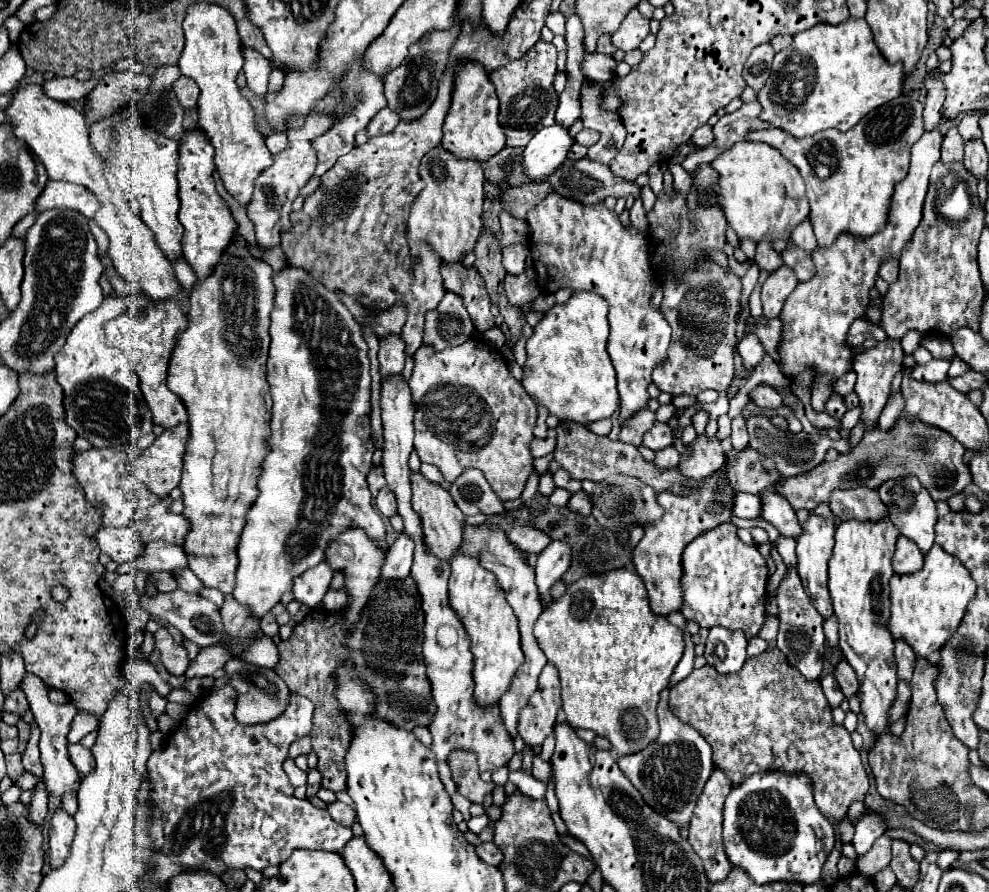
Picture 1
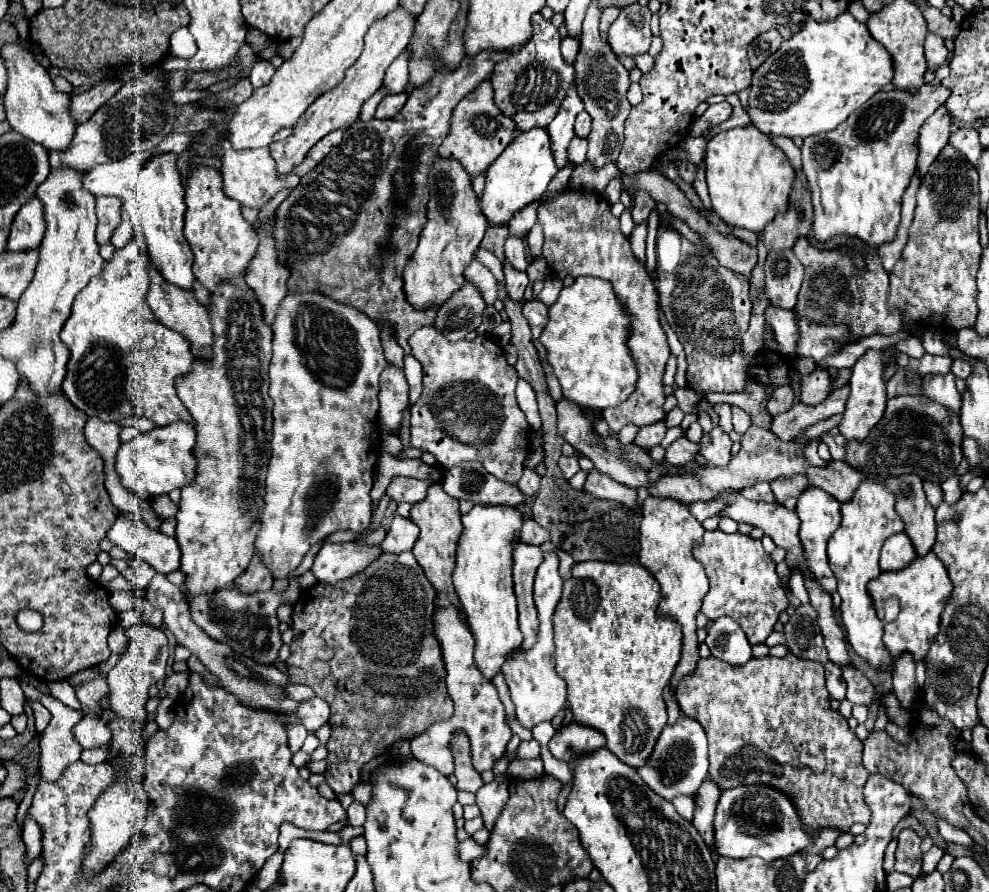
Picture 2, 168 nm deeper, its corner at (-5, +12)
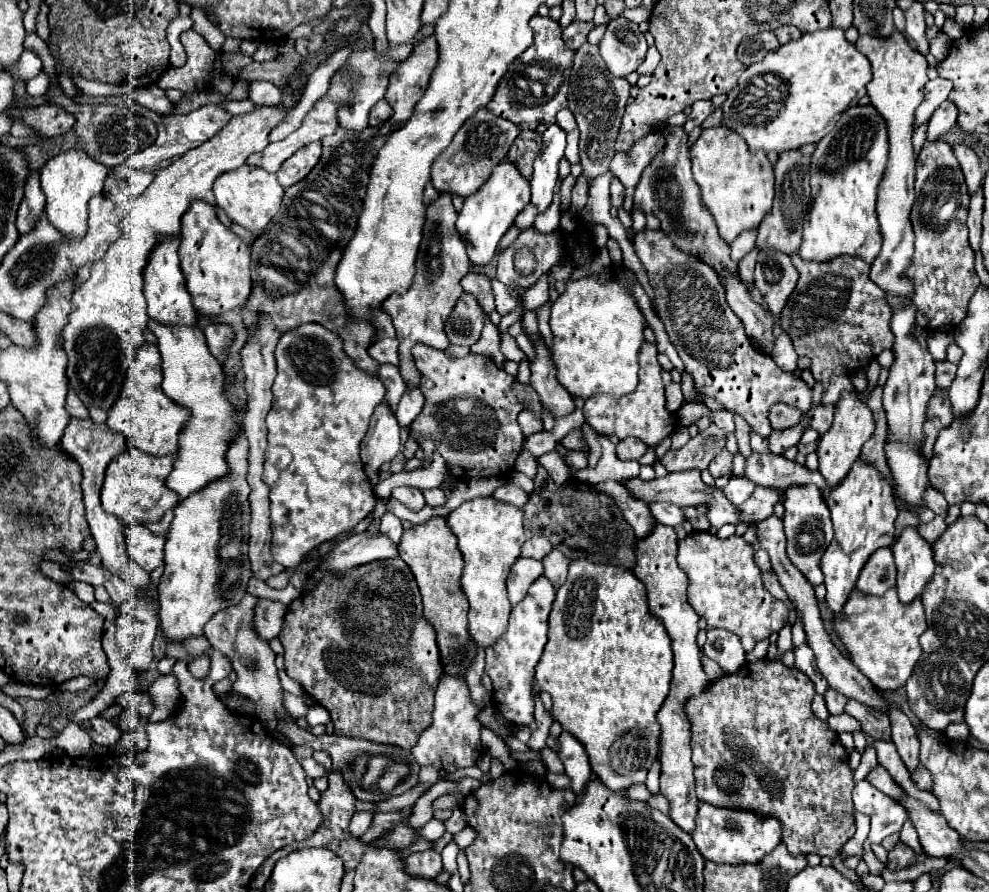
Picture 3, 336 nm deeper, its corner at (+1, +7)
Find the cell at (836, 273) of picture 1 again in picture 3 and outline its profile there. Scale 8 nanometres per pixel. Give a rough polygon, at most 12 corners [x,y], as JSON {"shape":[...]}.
{"shape":[[946,101],[934,111],[926,131],[938,141],[956,125],[956,105]]}

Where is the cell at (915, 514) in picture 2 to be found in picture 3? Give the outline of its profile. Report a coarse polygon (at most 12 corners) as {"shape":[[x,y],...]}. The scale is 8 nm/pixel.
{"shape":[[916,527],[892,545],[898,597],[910,603],[934,573],[932,547]]}

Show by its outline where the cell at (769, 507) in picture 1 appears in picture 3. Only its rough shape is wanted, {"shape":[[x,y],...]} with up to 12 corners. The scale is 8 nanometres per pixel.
{"shape":[[732,477],[724,493],[742,505],[752,495],[752,485],[744,477]]}

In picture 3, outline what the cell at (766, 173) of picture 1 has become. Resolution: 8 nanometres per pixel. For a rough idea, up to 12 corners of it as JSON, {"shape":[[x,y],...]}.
{"shape":[[718,125],[690,149],[694,181],[732,243],[770,213],[774,167]]}

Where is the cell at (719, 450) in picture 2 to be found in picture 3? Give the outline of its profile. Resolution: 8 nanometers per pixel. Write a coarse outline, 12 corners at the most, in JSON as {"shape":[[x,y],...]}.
{"shape":[[722,449],[710,461],[712,477],[732,475],[732,453]]}

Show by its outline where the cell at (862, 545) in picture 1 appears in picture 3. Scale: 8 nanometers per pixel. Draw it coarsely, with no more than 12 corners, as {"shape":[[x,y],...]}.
{"shape":[[860,459],[826,505],[826,603],[842,617],[868,557],[894,543],[892,485]]}

